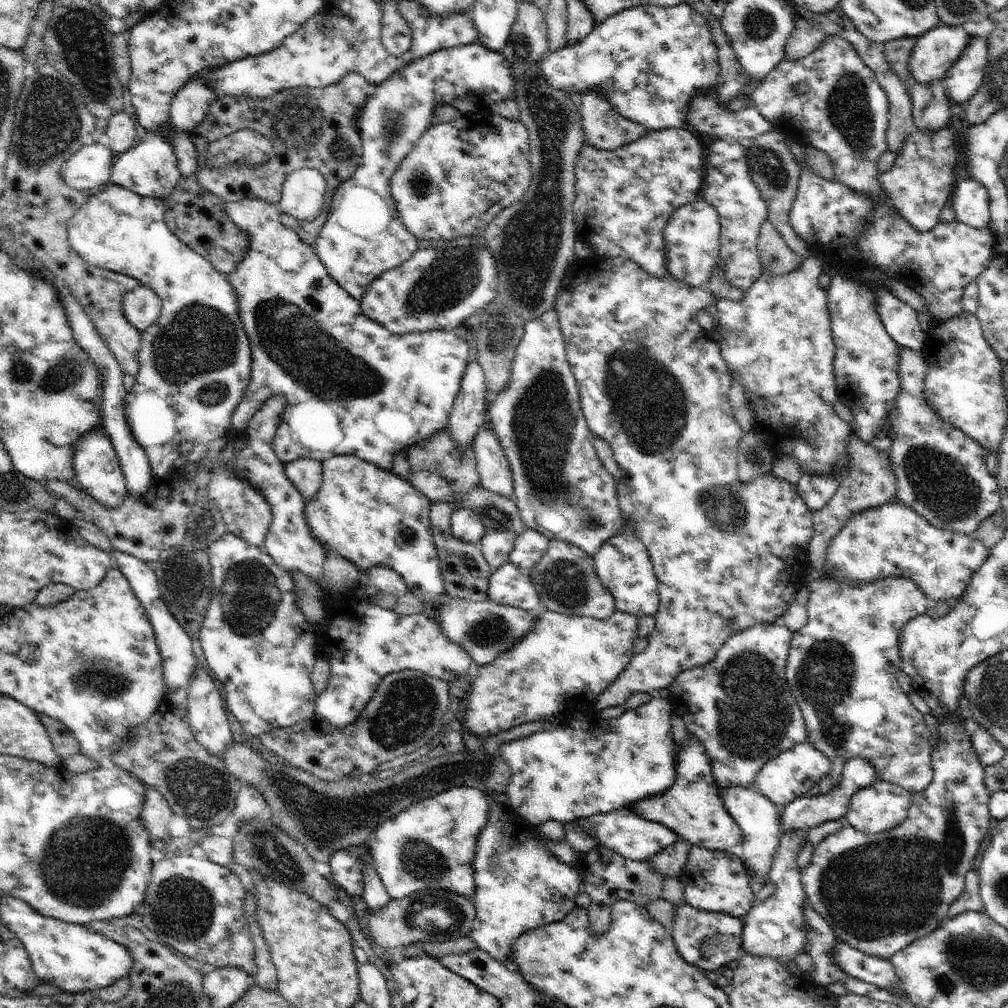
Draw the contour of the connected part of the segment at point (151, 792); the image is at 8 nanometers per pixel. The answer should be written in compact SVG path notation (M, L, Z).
M144 784L146 800L141 812L141 821L144 828L148 829L151 838L169 840L168 822L172 820L173 812L168 800L156 790L154 786Z

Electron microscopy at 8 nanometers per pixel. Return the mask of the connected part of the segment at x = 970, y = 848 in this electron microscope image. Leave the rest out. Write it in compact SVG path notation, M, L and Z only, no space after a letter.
M934 716L934 718L938 723L938 738L936 745L932 746L931 754L932 770L934 771L933 779L926 790L911 795L912 802L908 816L905 818L903 824L883 833L864 834L864 832L860 832L844 822L840 830L826 835L826 838L814 847L809 865L804 867L804 870L801 872L801 883L807 896L807 902L824 918L828 926L832 928L832 932L834 932L836 938L874 958L889 960L893 954L906 948L911 942L925 937L935 928L938 928L940 922L946 918L952 903L962 894L965 885L965 876L971 870L976 856L982 853L982 849L991 834L990 819L992 816L988 804L990 804L992 793L988 790L986 782L984 782L985 767L978 760L978 756L972 746L971 735L965 731L965 720L958 720L956 716L946 716L946 718L936 718Z

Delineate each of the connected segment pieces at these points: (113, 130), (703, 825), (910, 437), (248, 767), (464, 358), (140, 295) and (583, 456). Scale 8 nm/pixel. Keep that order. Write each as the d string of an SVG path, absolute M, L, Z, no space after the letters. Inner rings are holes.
M120 111L108 121L102 140L115 155L122 156L134 148L135 139L133 118L129 117L126 112Z
M686 732L686 744L676 743L676 780L664 794L656 794L634 802L629 811L646 821L663 824L666 828L676 832L682 839L694 846L704 847L713 851L730 851L730 848L742 844L742 829L732 815L726 810L719 792L715 789L712 764L700 740Z
M900 346L898 350L900 394L882 426L892 440L888 460L896 476L896 501L920 514L938 530L971 536L984 520L1000 509L1001 492L996 476L988 471L987 452L980 442L974 442L968 434L944 422L926 402L924 378L928 374L928 364L922 350Z
M235 741L232 742L232 746L226 746L226 750L222 750L222 758L226 770L232 776L238 778L245 786L252 784L260 790L260 794L264 794L272 822L280 826L282 832L296 838L296 842L304 846L316 863L328 865L335 852L354 845L367 844L370 834L379 828L380 824L392 820L396 814L400 814L412 804L436 796L452 786L474 786L476 766L484 766L480 768L477 777L481 778L486 790L496 793L506 791L511 770L504 758L500 758L500 752L498 756L488 758L484 748L474 753L467 747L458 748L460 752L454 756L440 756L436 760L416 764L412 768L407 766L393 778L375 780L368 775L358 780L340 782L322 782L305 770L283 766L280 763L273 765L248 746ZM466 758L470 760L470 764L466 764Z
M242 198L242 200L238 201L226 201L224 212L228 214L228 218L240 230L248 232L250 242L248 254L244 255L244 260L240 264L236 264L236 270L233 270L232 274L227 274L228 282L232 284L232 288L235 288L236 294L240 296L238 301L240 316L246 334L249 336L252 357L250 384L248 384L244 398L237 406L237 410L232 414L230 427L227 431L228 435L237 435L244 432L250 419L260 410L261 406L264 406L264 402L268 400L269 396L280 394L281 398L286 401L286 410L282 411L282 421L272 440L272 450L274 450L276 458L282 464L294 462L298 459L314 459L323 463L325 460L332 458L332 456L352 455L357 456L360 460L392 471L392 460L394 460L397 452L402 452L402 450L418 444L418 442L430 440L436 432L440 432L445 428L448 424L454 399L460 390L462 377L474 355L473 345L454 335L453 331L426 331L398 336L398 334L392 334L390 330L386 330L378 322L374 322L372 318L368 318L362 312L361 302L350 296L346 290L340 288L340 284L328 274L315 249L308 246L306 242L302 242L300 236L294 230L282 226L279 205L268 204L266 200L262 201L258 200L258 198L256 200Z
M146 285L126 292L122 303L126 320L140 333L156 322L161 311L160 297Z
M555 308L527 322L511 364L510 382L495 395L496 400L487 406L487 418L510 463L513 499L520 510L522 522L528 529L536 530L549 539L576 544L593 556L608 538L619 534L625 522L618 502L618 482L604 468L592 444L595 434L589 429L581 409L578 382L568 362L566 341Z

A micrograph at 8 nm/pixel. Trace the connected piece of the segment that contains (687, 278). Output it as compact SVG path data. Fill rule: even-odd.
M701 198L688 205L677 208L668 218L664 235L664 252L668 258L668 272L680 282L685 282L692 288L704 289L710 282L712 270L719 258L719 238L721 233L718 213L708 202Z

